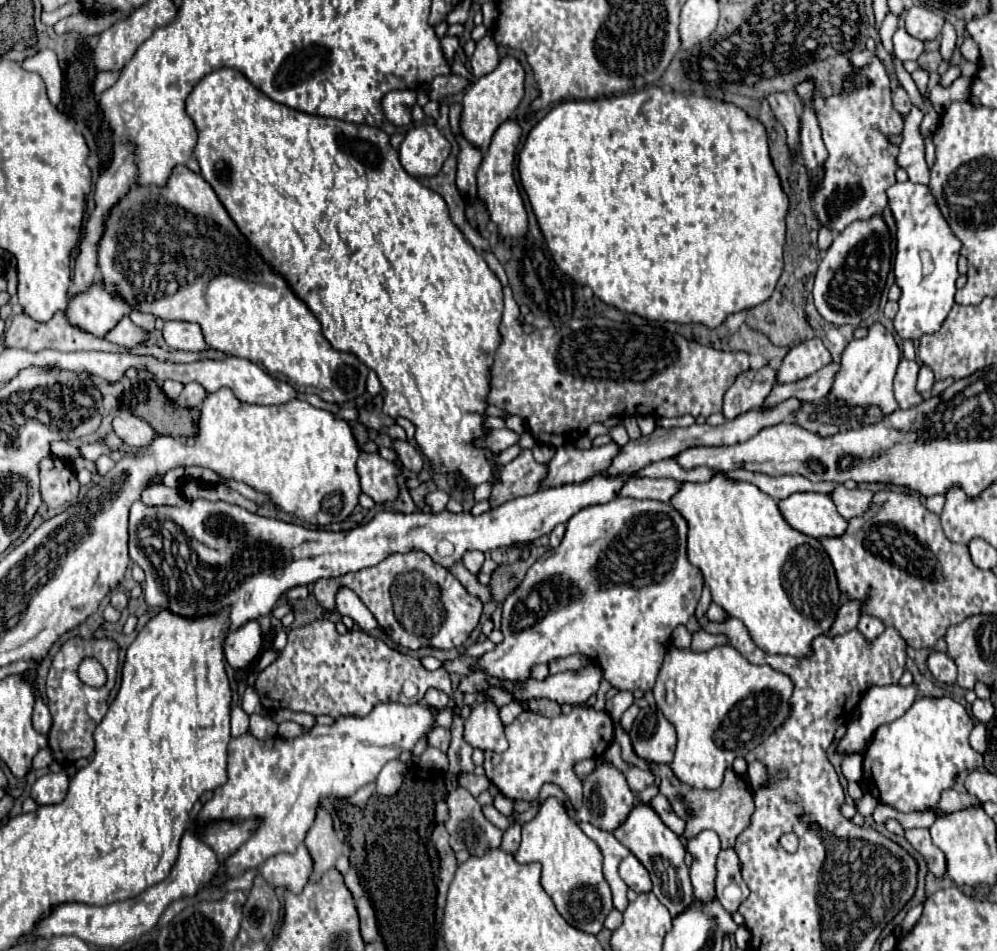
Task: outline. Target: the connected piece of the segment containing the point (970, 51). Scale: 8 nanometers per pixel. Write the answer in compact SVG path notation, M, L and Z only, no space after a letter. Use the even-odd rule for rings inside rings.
M966 37L966 41L962 43L960 51L962 51L962 57L964 57L966 61L976 63L976 61L980 59L980 47L978 47L978 43L976 43L972 37Z

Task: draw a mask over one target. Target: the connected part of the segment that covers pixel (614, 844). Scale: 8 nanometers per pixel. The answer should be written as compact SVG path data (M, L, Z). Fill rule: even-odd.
M580 823L580 827L592 841L598 843L598 847L600 847L600 851L604 855L604 877L606 877L610 889L612 889L612 895L614 895L614 907L620 913L624 913L624 909L628 907L628 899L626 899L628 887L626 887L626 883L622 881L622 877L618 873L618 865L620 865L620 861L624 857L630 855L630 851L620 841L616 841L616 837L612 833L608 833L608 831L596 829L596 827L588 825L588 823Z

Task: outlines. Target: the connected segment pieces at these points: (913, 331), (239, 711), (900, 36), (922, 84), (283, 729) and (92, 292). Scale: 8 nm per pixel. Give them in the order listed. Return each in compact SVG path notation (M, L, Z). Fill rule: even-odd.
M912 181L906 183L894 183L888 191L888 205L892 211L892 217L896 221L896 255L894 255L894 281L896 285L902 289L902 297L898 299L900 303L900 311L894 317L894 329L898 331L898 335L902 339L920 339L926 333L934 333L940 329L940 325L946 321L952 305L954 305L954 293L956 293L956 279L958 279L958 257L960 257L960 239L952 233L952 229L948 229L948 223L944 221L944 215L940 213L936 199L930 193L930 187L926 185L918 185ZM928 249L932 253L934 259L934 271L924 277L922 273L922 257L920 251Z
M242 707L232 709L232 737L240 737L248 731L248 715Z
M900 25L894 33L894 53L900 61L906 61L906 59L918 59L924 51L924 43L916 37L912 37L904 25Z
M918 67L918 69L911 74L911 77L914 79L914 83L916 83L918 91L920 91L920 93L922 93L922 97L924 97L924 103L926 103L926 105L930 105L930 101L928 101L928 97L926 97L926 91L928 91L928 79L930 79L930 71L928 71L926 67Z
M284 721L278 725L278 733L286 739L292 739L292 737L300 737L300 733L304 733L304 729L302 729L302 725L298 725L294 721Z
M94 285L70 299L66 315L72 325L90 331L96 337L104 337L104 333L108 333L130 311L132 309L126 303L120 303L120 299L104 291L102 285Z

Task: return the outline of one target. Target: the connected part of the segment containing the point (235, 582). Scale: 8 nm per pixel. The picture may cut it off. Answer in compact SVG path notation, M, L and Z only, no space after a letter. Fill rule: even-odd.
M594 475L584 483L538 489L532 495L510 499L478 517L446 509L440 513L420 511L410 515L380 511L366 525L338 533L304 529L278 519L266 519L224 501L194 499L182 507L148 507L142 501L136 501L130 509L128 547L130 559L146 573L144 597L150 607L162 607L178 615L194 617L232 605L232 629L238 629L246 621L258 619L258 615L268 615L274 609L274 603L296 585L308 585L322 577L338 577L348 571L360 571L364 567L378 565L392 553L424 551L436 563L452 567L470 549L486 553L532 543L542 535L550 535L558 523L566 523L580 509L614 499L626 479L628 475L612 479ZM214 515L224 517L222 529L208 525ZM440 539L454 545L450 555L438 553L436 547Z

